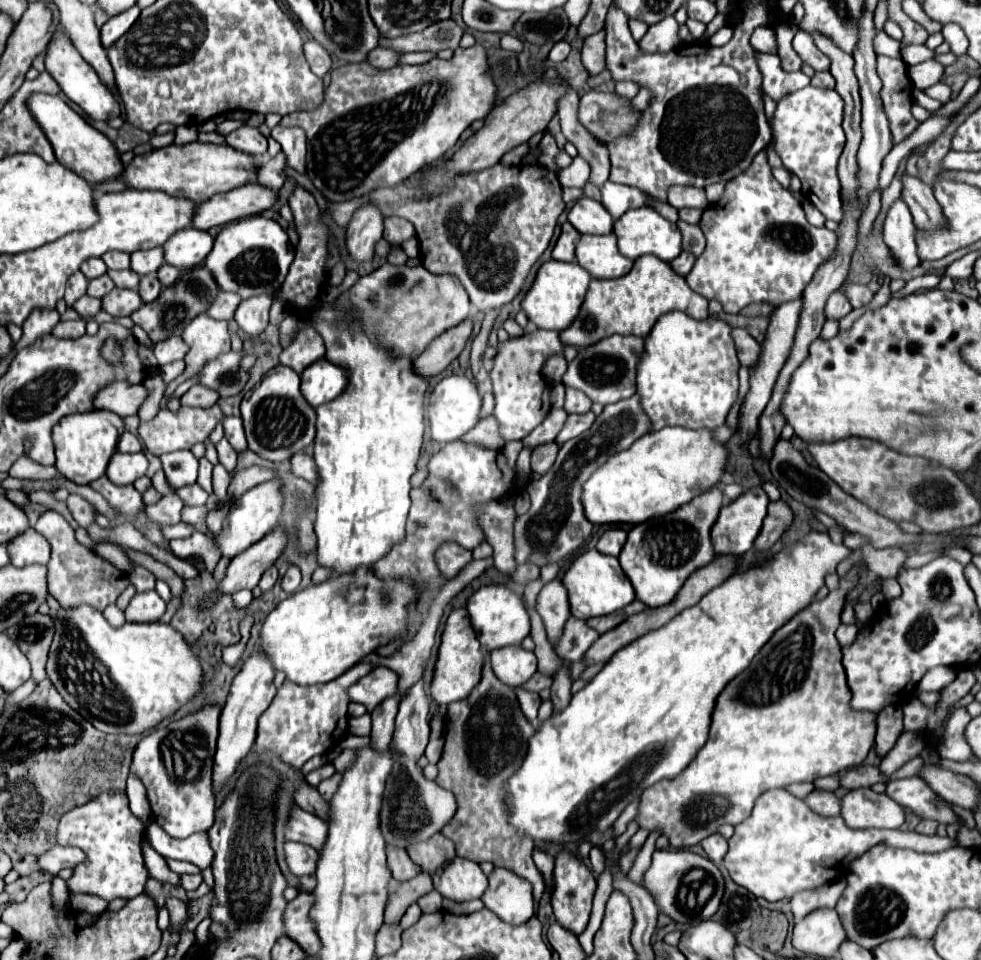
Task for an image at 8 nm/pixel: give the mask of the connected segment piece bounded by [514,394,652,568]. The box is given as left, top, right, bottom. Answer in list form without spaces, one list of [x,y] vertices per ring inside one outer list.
[[[634,394],[626,400],[608,404],[588,432],[562,444],[552,470],[546,472],[540,480],[532,480],[526,488],[532,506],[514,522],[518,564],[532,560],[536,566],[542,568],[550,562],[562,562],[584,544],[586,536],[592,532],[592,522],[584,516],[584,508],[580,502],[582,482],[586,482],[592,472],[596,472],[612,454],[630,448],[632,442],[648,434],[650,428],[652,422],[640,406],[640,396]]]

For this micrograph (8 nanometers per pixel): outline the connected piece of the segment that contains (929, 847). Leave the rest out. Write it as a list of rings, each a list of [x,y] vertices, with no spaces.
[[[768,790],[764,792],[752,810],[752,814],[736,826],[734,836],[728,840],[730,850],[724,856],[724,866],[730,872],[732,880],[756,898],[768,902],[778,902],[790,898],[792,894],[818,884],[834,880],[836,874],[842,876],[848,870],[848,864],[862,856],[868,848],[886,842],[894,848],[910,848],[916,852],[932,854],[944,852],[958,846],[956,840],[948,836],[924,836],[918,832],[904,830],[852,830],[838,818],[824,818],[812,812],[802,800],[794,798],[786,790]]]

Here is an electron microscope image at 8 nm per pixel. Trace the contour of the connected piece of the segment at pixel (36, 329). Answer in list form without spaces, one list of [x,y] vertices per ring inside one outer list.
[[[34,308],[34,312],[30,312],[28,320],[22,324],[22,338],[18,340],[16,348],[22,350],[30,344],[34,344],[34,340],[38,336],[44,336],[44,334],[50,334],[52,328],[58,324],[60,320],[60,314],[56,312],[56,308]]]

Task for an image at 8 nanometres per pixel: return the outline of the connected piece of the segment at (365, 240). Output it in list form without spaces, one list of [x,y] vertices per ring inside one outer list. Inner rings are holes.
[[[366,204],[364,208],[358,208],[348,224],[346,232],[346,244],[348,252],[356,262],[370,260],[374,256],[374,244],[382,238],[382,212],[374,204]]]

